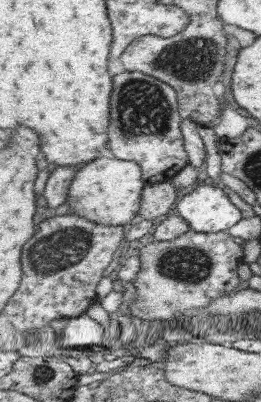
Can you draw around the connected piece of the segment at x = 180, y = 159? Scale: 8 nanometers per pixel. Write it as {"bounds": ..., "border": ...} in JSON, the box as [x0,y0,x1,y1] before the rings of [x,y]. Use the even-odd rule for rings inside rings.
{"bounds":[109,71,189,184],"border":[[[135,71],[115,75],[113,84],[113,122],[109,126],[113,132],[109,144],[115,157],[139,162],[145,184],[172,179],[189,165],[188,149],[181,127],[184,118],[180,113],[176,88],[157,77]]]}

